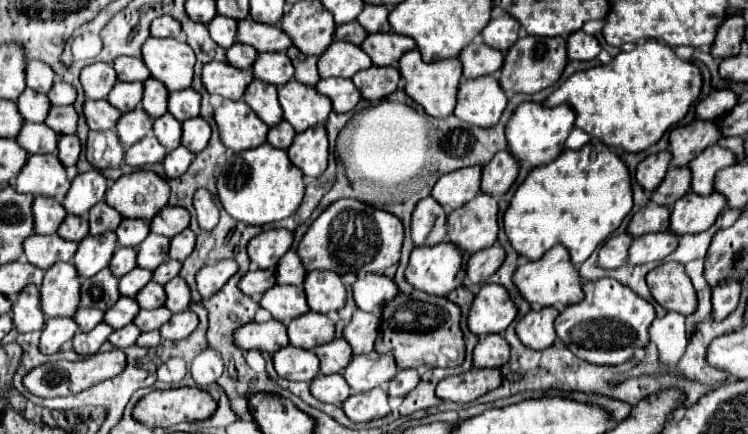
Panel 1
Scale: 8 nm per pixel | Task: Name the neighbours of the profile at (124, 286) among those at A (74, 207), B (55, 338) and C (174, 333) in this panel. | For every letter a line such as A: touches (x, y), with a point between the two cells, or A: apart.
A: apart
B: apart
C: apart

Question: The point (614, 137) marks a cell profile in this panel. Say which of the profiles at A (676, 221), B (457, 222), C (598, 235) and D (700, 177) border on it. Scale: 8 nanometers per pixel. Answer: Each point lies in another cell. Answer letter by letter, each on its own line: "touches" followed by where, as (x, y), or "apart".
A: apart
B: apart
C: touches (602, 143)
D: apart

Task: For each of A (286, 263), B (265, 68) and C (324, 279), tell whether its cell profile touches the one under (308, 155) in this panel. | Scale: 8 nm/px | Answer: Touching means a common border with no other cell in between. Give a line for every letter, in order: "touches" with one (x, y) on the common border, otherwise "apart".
A: apart
B: apart
C: apart

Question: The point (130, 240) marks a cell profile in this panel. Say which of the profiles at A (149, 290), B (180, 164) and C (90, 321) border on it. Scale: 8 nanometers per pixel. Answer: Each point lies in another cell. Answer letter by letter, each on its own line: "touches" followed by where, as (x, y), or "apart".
A: apart
B: apart
C: apart

